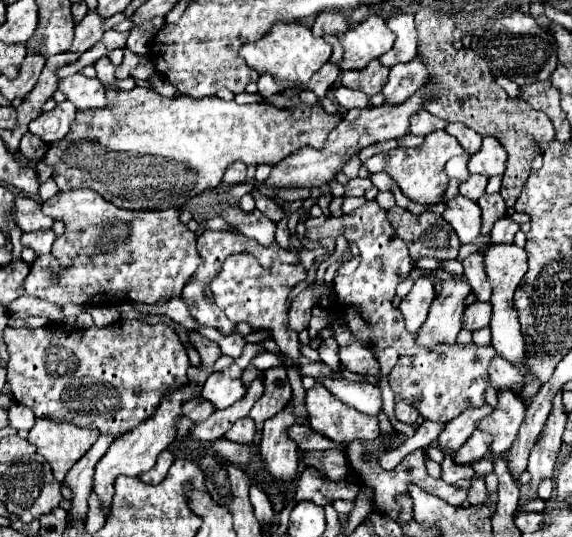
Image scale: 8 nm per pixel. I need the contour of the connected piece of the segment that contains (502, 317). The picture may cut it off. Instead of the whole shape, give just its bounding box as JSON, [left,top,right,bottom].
[485,245,527,363]

